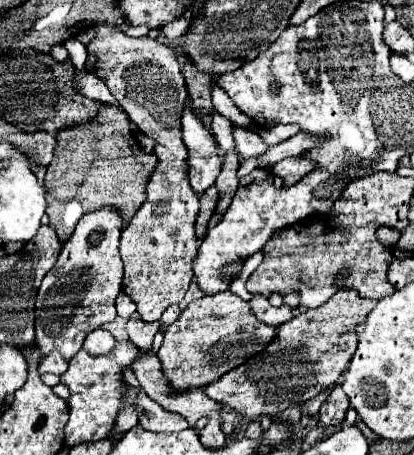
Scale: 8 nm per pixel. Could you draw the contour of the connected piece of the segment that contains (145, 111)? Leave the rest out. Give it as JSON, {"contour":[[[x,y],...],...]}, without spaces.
{"contour":[[[94,27],[96,39],[88,45],[88,61],[86,69],[90,73],[96,73],[110,89],[110,93],[118,99],[126,115],[132,123],[138,125],[138,129],[156,141],[154,153],[158,157],[158,165],[150,177],[150,183],[146,187],[146,201],[138,209],[138,213],[130,219],[130,223],[122,231],[120,239],[120,255],[124,263],[124,279],[122,279],[122,291],[138,305],[138,313],[144,321],[158,321],[162,313],[174,305],[180,303],[188,291],[188,285],[194,277],[192,273],[192,261],[198,253],[198,237],[196,237],[196,217],[200,211],[198,195],[192,191],[188,183],[188,149],[184,147],[180,139],[180,111],[184,109],[184,103],[188,99],[186,83],[180,73],[180,63],[176,61],[174,51],[168,45],[158,43],[150,37],[126,37],[116,27]]]}

